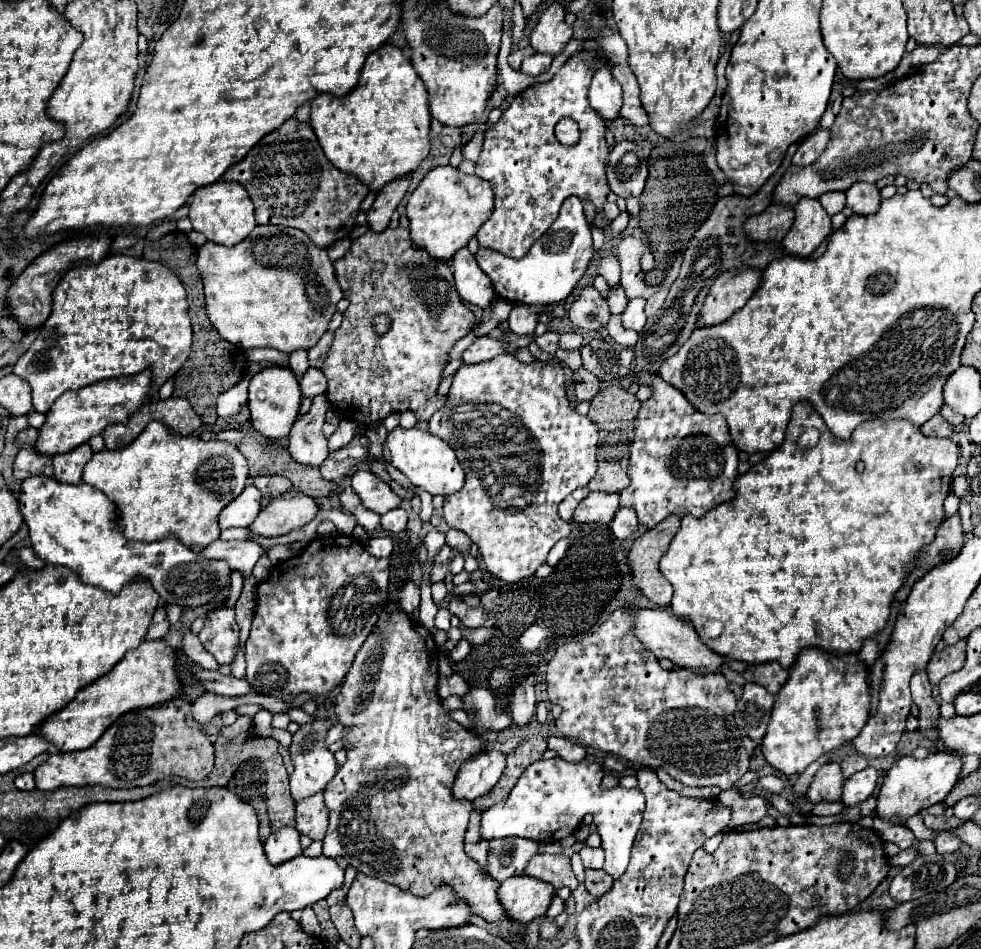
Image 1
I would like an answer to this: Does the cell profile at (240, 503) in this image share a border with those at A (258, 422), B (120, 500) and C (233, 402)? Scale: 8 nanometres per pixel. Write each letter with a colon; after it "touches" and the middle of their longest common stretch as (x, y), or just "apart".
A: apart
B: touches (227, 504)
C: apart

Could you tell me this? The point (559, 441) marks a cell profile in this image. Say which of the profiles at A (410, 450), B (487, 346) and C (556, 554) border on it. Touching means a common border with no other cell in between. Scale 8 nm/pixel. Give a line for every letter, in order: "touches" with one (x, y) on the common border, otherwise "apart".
A: touches (459, 464)
B: touches (487, 360)
C: touches (552, 546)

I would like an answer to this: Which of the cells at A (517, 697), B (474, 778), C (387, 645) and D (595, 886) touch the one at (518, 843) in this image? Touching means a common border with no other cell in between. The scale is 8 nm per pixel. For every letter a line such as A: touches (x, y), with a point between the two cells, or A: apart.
A: apart
B: apart
C: touches (493, 878)
D: apart

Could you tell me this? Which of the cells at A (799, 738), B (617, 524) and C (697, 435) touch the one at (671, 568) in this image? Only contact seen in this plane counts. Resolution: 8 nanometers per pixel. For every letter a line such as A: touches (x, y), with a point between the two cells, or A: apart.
A: touches (822, 649)
B: apart
C: touches (725, 501)

